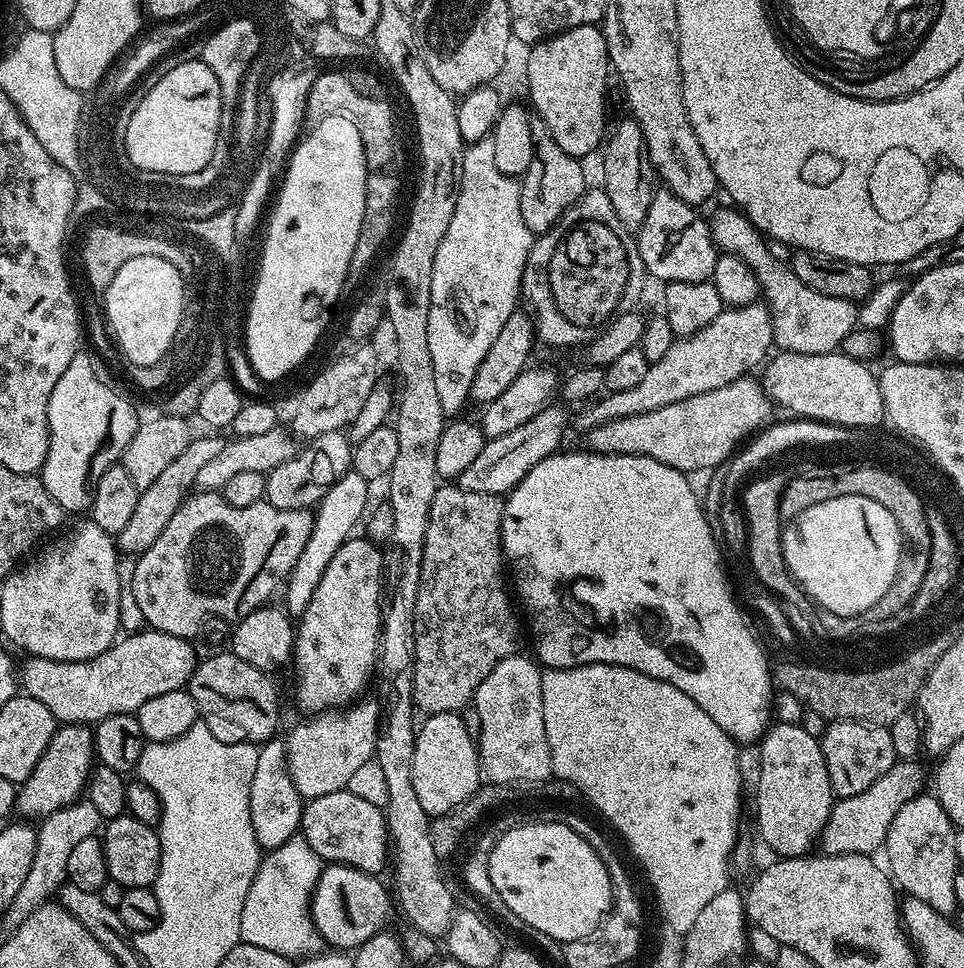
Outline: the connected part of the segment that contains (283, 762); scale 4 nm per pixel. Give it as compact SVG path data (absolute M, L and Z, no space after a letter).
M273 738L263 741L259 750L258 766L254 766L254 778L250 782L250 820L254 822L254 834L261 849L271 850L299 833L306 801L298 794L288 773L287 743Z

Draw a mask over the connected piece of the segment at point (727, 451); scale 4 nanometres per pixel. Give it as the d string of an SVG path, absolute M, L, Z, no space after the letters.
M756 378L735 380L726 386L718 386L718 390L694 394L694 398L682 402L670 402L670 406L662 406L662 410L618 418L591 428L586 434L587 447L602 454L654 458L685 474L693 474L699 468L716 468L720 463L723 465L753 433L765 427L764 419L770 409L768 393L759 379L752 379Z

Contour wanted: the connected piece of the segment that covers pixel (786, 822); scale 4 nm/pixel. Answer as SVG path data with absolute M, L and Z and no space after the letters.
M776 722L759 741L760 773L756 776L756 828L777 857L807 856L817 847L830 818L834 793L819 739L806 734L801 723Z

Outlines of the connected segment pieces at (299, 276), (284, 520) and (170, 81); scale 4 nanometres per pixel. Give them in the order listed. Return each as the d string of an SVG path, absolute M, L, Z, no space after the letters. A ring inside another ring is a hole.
M332 116L326 118L316 126L318 131L316 136L309 133L312 140L300 148L300 156L294 157L291 174L286 174L286 187L284 187L284 200L280 200L278 211L266 220L266 231L263 233L262 251L260 259L262 260L262 275L260 276L260 287L253 289L252 300L249 302L252 308L252 325L244 328L243 342L247 347L250 362L253 364L253 370L257 372L264 382L278 381L278 373L284 372L287 364L294 364L300 368L300 356L308 349L311 339L316 340L316 333L325 335L326 326L324 323L328 320L328 315L332 312L332 307L336 304L336 299L341 299L344 290L344 279L350 266L350 258L354 254L354 242L358 242L358 230L362 230L362 214L366 210L366 182L370 175L370 170L364 161L364 151L362 150L362 138L358 138L358 126L350 122L350 118L341 116Z
M200 490L189 495L188 499L181 504L180 509L174 514L174 518L170 518L170 522L166 522L166 530L162 530L162 534L158 534L154 546L150 546L150 550L139 553L135 557L136 568L131 569L131 587L134 590L134 598L138 598L138 606L142 609L142 618L145 625L157 632L174 634L183 640L192 640L203 630L204 623L207 620L214 619L215 616L220 620L235 622L246 618L246 614L250 614L256 608L265 607L271 601L268 599L275 592L277 595L278 589L287 581L288 575L292 572L294 562L298 562L298 554L302 554L302 549L306 547L306 542L310 542L312 517L313 513L307 508L302 510L278 510L278 506L270 506L267 502L261 502L254 506L242 506L241 508L230 506L230 502L226 502L226 498L219 491L205 492Z
M200 58L182 62L170 74L158 78L146 98L138 103L138 108L129 114L130 124L124 129L124 146L128 159L142 171L160 171L166 174L191 172L204 164L206 150L212 148L212 136L218 131L218 114L221 110L222 98L214 70L210 70L210 66L206 66Z

